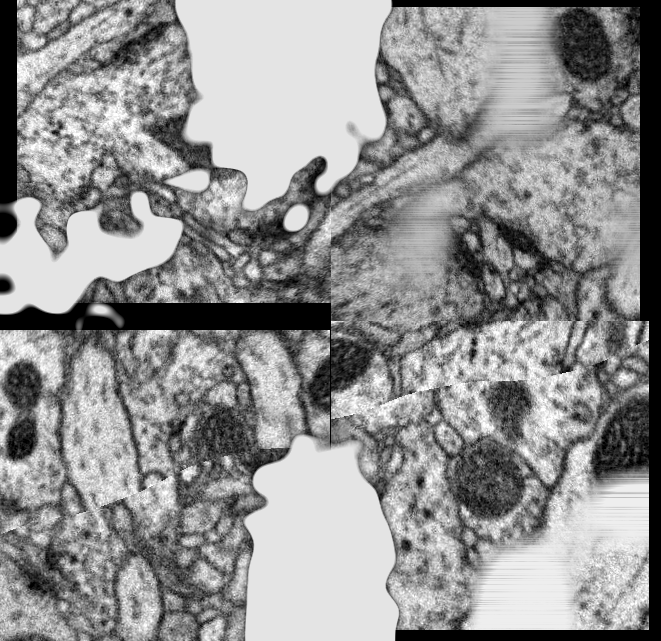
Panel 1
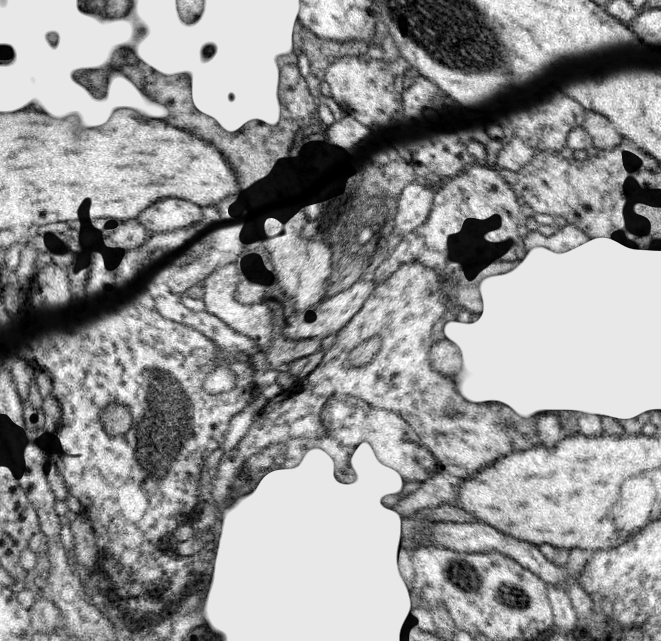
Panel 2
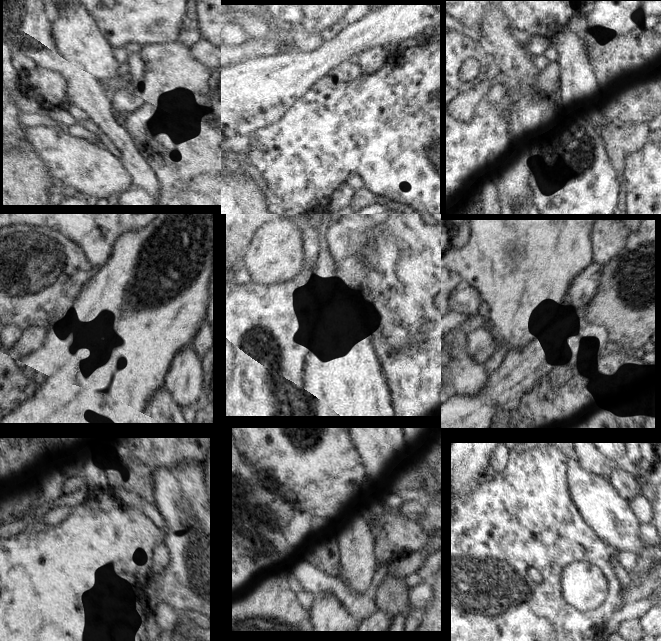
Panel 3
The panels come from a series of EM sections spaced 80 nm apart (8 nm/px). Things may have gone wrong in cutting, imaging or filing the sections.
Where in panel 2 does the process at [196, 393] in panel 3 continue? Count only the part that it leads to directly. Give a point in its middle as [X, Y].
[660, 26]

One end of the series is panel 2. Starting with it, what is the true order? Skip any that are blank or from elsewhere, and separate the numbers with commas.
2, 1, 3

